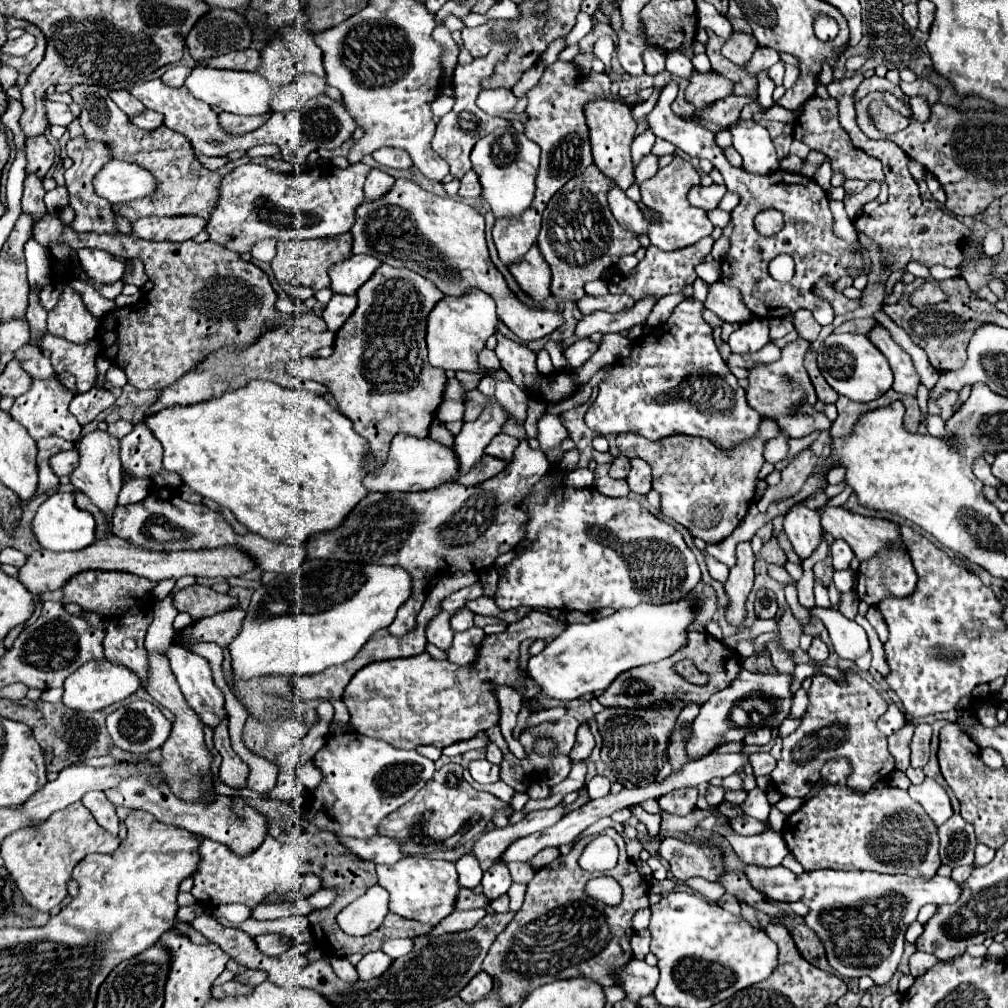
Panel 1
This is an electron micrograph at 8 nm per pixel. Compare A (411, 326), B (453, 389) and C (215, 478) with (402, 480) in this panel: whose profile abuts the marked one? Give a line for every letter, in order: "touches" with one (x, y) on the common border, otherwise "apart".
A: touches (402, 434)
B: apart
C: touches (368, 474)

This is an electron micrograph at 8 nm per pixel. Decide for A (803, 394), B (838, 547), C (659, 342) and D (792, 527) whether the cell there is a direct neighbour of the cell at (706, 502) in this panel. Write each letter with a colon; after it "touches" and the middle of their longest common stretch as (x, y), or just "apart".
A: touches (773, 421)
B: apart
C: touches (677, 432)
D: apart

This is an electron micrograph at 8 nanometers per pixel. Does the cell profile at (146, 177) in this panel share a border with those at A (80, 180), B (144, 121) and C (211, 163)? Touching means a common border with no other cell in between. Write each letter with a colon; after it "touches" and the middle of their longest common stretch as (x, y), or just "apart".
A: touches (94, 185)
B: apart
C: apart

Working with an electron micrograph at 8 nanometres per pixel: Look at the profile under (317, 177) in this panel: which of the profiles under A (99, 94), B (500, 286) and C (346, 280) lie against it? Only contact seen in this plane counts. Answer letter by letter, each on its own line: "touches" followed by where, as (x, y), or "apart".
A: touches (237, 167)
B: touches (354, 215)
C: apart

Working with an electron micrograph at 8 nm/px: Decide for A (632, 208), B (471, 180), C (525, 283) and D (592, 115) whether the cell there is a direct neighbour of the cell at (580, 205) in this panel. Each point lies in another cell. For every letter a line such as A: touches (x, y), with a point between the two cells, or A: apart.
A: touches (613, 214)
B: apart
C: touches (549, 267)
D: touches (605, 173)

